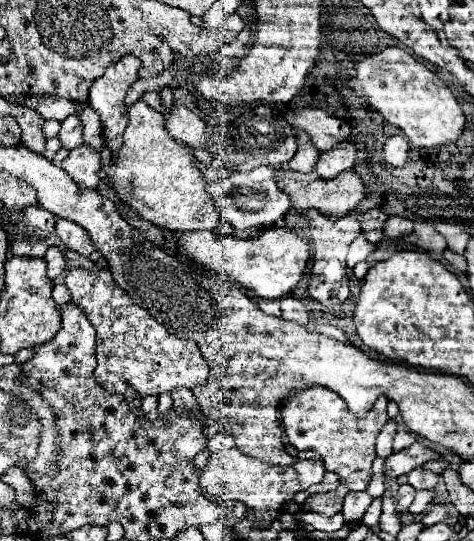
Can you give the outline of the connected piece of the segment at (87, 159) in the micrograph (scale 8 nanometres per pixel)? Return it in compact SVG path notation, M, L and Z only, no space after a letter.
M83 144L69 152L63 160L61 168L81 186L81 188L95 188L99 182L99 172L103 166L101 152L93 150L91 146Z

